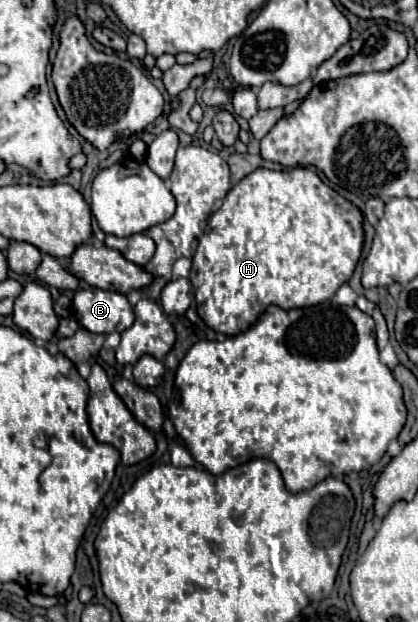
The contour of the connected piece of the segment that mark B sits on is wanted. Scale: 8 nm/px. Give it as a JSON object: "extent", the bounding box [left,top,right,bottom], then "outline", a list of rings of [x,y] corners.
{"extent":[72,288,134,334],"outline":[[[82,288],[72,300],[76,320],[94,334],[110,334],[118,328],[124,332],[134,322],[134,310],[124,294],[100,288]]]}

